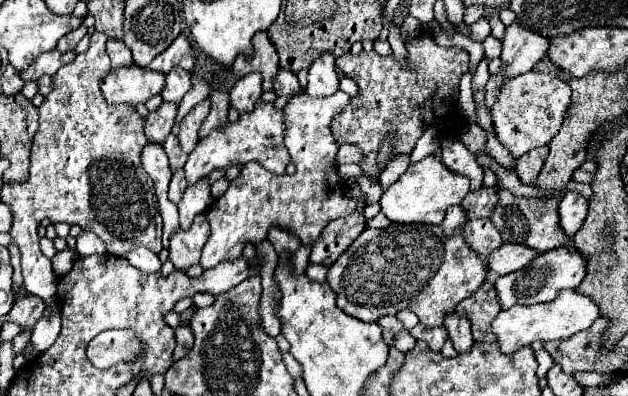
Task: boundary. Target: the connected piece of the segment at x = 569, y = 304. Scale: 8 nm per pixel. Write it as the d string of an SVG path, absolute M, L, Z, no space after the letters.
M564 289L554 301L550 303L538 303L538 305L514 305L512 309L500 311L500 315L492 323L492 331L498 337L502 353L512 353L524 345L534 343L536 339L552 341L552 339L566 339L572 337L578 331L588 329L596 319L600 317L600 311L596 303L584 295L580 295L576 289Z

